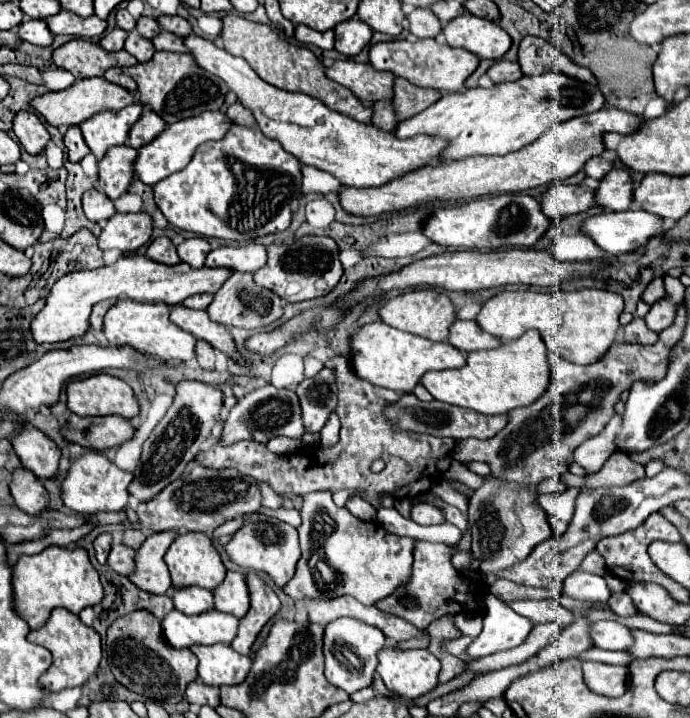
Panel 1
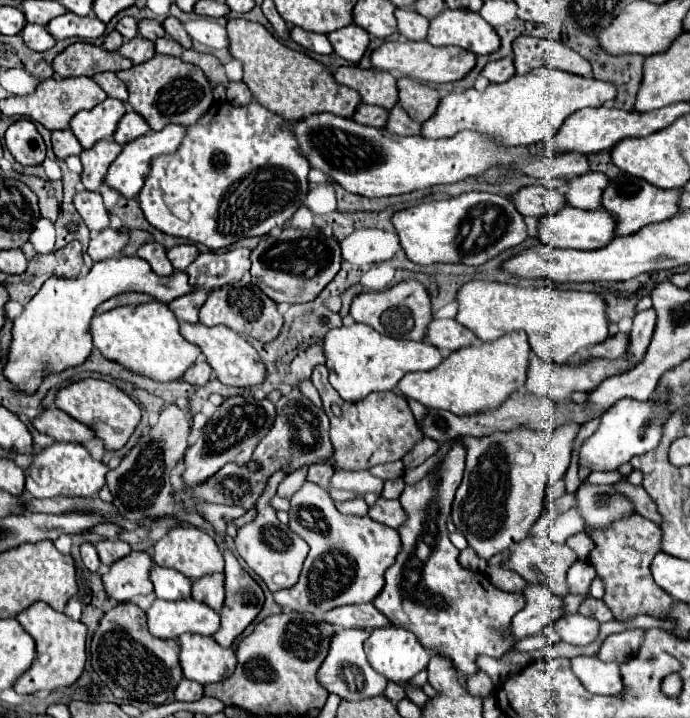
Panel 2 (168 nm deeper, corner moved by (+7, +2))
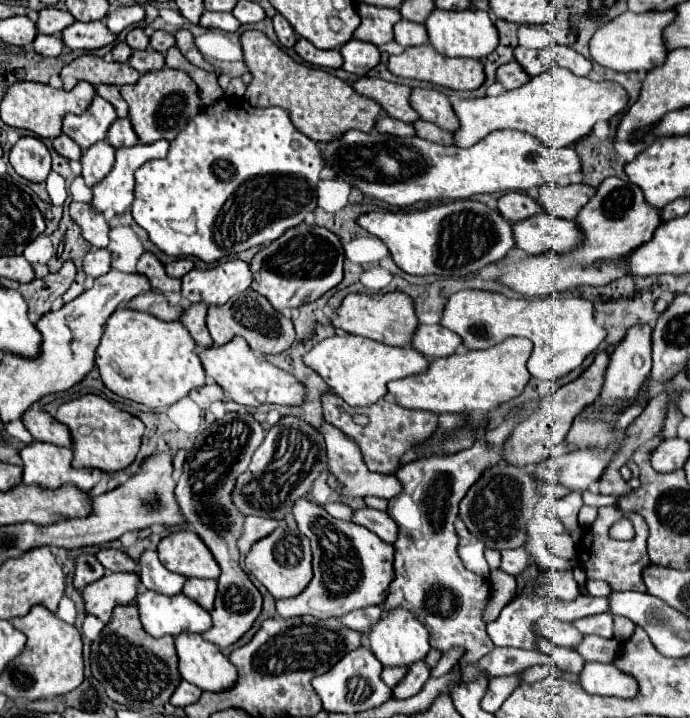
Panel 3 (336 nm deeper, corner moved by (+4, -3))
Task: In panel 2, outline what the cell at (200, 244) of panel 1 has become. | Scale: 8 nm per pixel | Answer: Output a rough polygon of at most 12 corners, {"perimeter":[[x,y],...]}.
{"perimeter":[[180,244],[168,250],[176,270],[186,270],[196,256],[194,244]]}

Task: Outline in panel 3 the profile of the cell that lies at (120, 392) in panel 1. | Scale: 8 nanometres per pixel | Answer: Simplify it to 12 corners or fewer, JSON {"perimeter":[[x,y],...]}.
{"perimeter":[[99,395],[63,403],[73,465],[129,467],[145,425]]}

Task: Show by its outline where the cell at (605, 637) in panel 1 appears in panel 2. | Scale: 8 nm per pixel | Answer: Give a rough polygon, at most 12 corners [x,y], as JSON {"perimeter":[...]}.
{"perimeter":[[562,616],[552,622],[556,634],[574,646],[600,636],[600,622],[590,616]]}

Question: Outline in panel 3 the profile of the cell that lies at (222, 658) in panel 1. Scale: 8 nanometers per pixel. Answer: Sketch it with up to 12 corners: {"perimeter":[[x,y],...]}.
{"perimeter":[[201,635],[175,637],[179,673],[203,691],[235,685],[231,665]]}

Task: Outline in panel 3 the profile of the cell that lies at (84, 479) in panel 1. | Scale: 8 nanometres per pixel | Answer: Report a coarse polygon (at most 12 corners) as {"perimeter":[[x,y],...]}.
{"perimeter":[[33,441],[19,451],[23,483],[91,491],[97,469],[71,467],[65,447]]}

